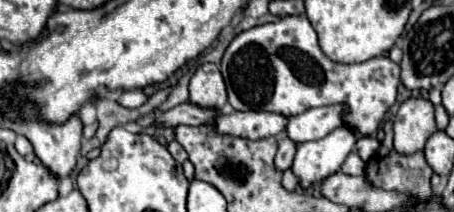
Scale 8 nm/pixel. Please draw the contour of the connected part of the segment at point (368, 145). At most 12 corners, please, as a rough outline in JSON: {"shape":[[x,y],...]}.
{"shape":[[373,135],[357,139],[357,153],[369,161],[377,149],[379,139]]}

